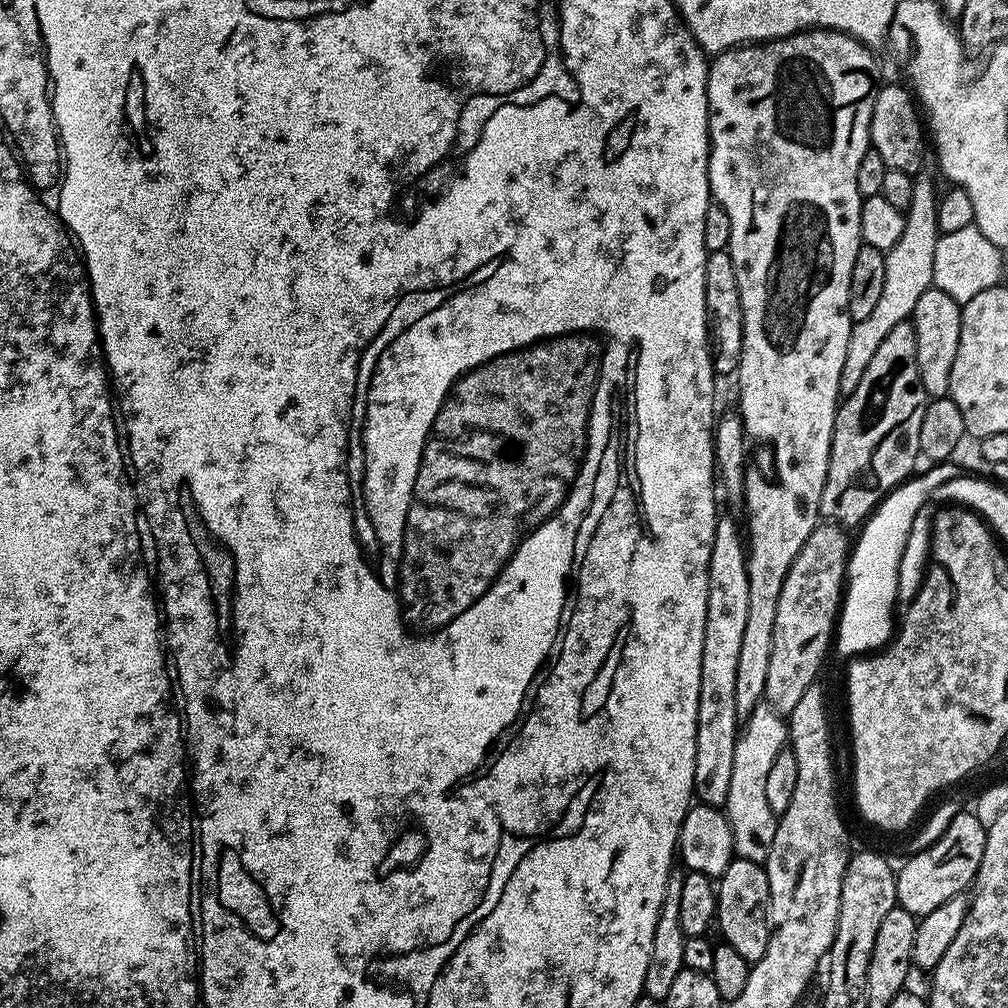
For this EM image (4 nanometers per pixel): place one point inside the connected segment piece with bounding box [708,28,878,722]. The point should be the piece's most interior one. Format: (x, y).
(788, 120)

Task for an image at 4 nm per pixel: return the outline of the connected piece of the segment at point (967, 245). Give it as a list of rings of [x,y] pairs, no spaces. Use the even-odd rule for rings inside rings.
[[[972,224],[956,231],[941,233],[934,250],[933,285],[950,294],[961,306],[980,294],[995,287],[1001,280],[1003,251],[990,242],[980,228]]]

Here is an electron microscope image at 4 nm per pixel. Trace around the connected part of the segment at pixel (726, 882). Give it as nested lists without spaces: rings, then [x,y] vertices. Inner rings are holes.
[[[734,858],[730,866],[726,866],[726,870],[718,877],[715,923],[718,928],[720,924],[720,932],[724,935],[721,936],[723,943],[734,946],[734,950],[738,950],[742,958],[754,962],[766,954],[766,946],[772,929],[770,927],[770,882],[768,881],[768,869],[764,864]]]

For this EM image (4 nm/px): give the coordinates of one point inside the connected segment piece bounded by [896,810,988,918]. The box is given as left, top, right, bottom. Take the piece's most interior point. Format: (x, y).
(940, 872)

